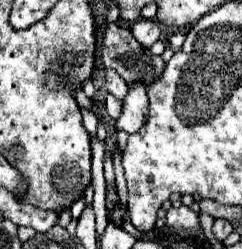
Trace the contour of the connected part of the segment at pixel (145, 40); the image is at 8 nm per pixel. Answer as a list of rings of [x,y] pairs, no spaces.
[[[140,19],[132,25],[132,35],[138,39],[140,45],[144,47],[152,47],[160,35],[162,35],[162,29],[156,21],[148,21],[148,19]]]

